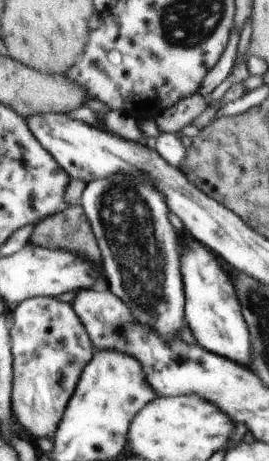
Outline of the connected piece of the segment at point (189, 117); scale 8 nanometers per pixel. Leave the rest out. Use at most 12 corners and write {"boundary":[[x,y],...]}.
{"boundary":[[201,95],[169,107],[155,125],[161,133],[177,134],[207,106]]}

